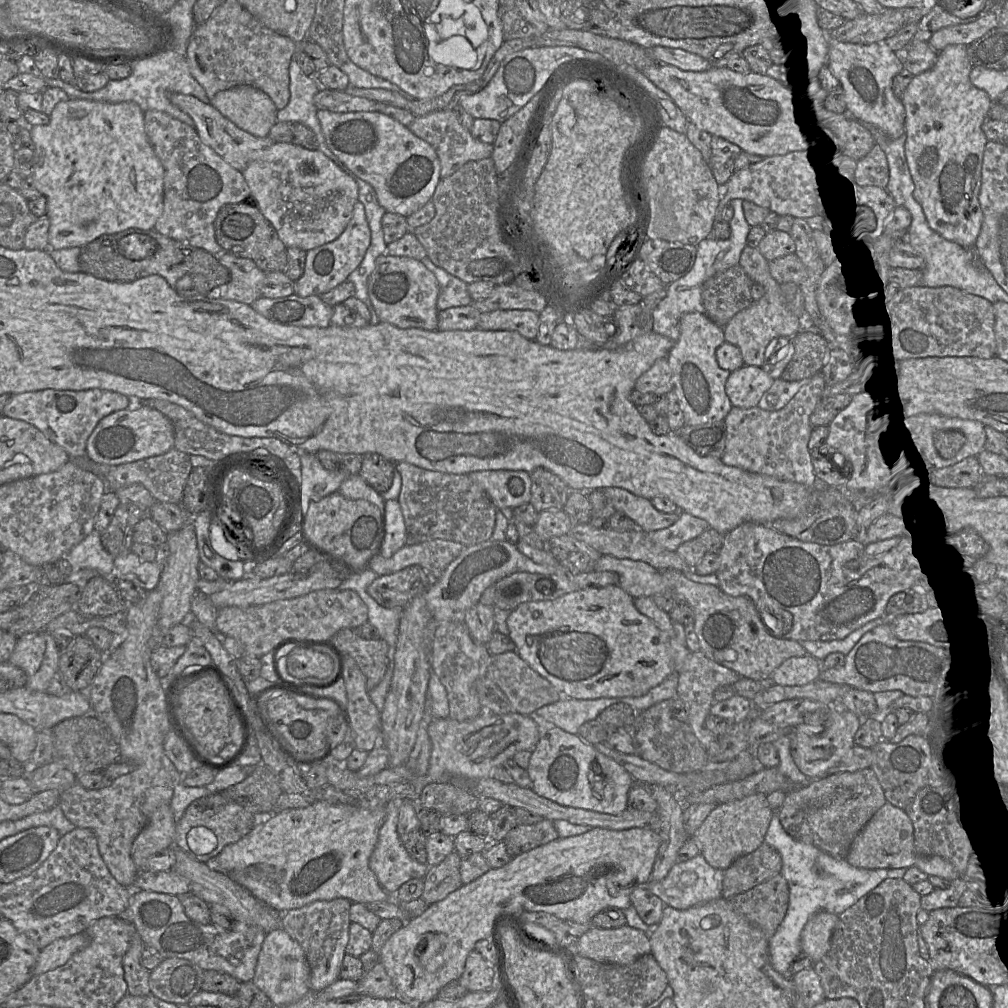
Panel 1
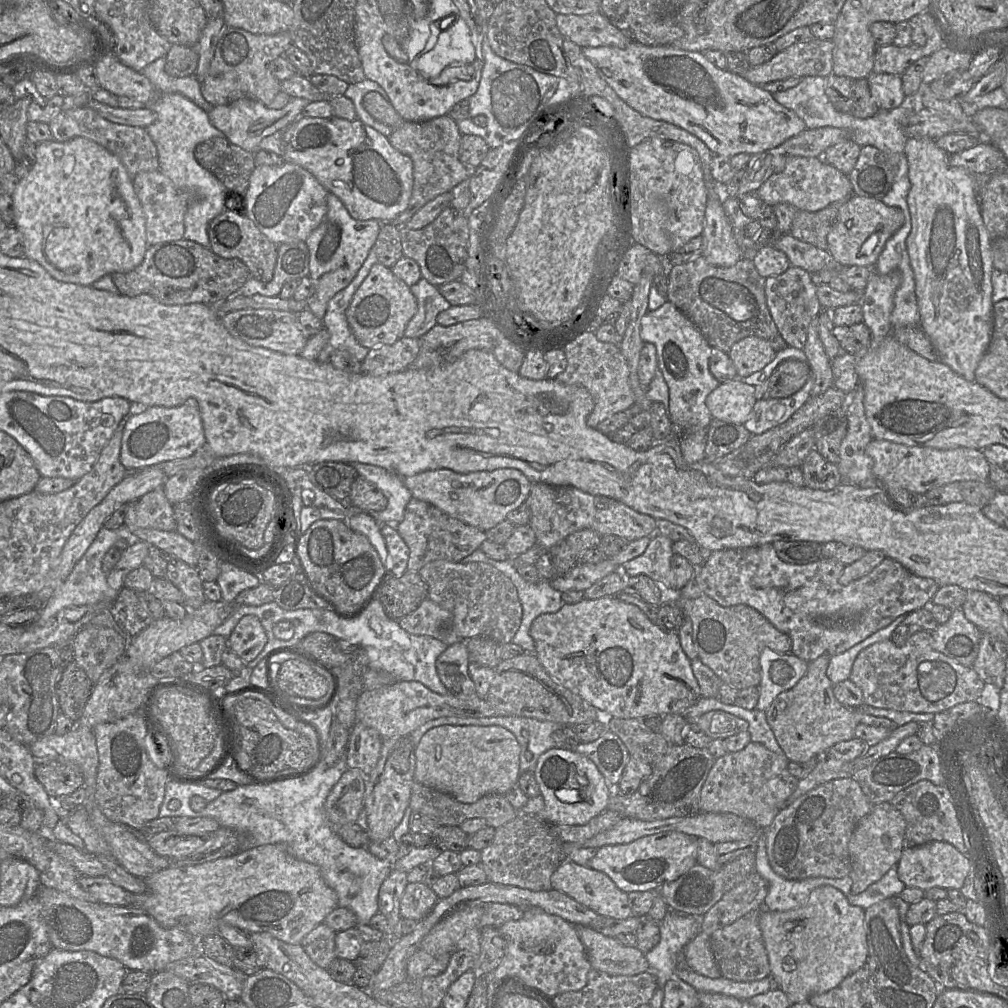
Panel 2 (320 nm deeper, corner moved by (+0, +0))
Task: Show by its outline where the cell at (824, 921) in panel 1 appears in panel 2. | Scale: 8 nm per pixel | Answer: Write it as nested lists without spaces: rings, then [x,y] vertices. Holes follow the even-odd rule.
[[[822,885],[815,888],[811,892],[806,903],[799,908],[788,911],[770,911],[762,909],[759,915],[759,927],[762,932],[764,945],[768,955],[770,972],[777,979],[779,989],[786,994],[792,1004],[805,1002],[808,1001],[808,999],[813,995],[828,992],[838,986],[846,977],[856,972],[863,966],[867,958],[867,939],[864,926],[864,917],[865,910],[863,908],[851,905],[842,892],[830,885]]]

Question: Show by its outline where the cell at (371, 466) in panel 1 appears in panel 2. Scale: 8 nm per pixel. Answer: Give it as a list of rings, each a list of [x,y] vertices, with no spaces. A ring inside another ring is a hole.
[[[357,476],[345,503],[357,507],[372,517],[374,515],[373,512],[379,512],[385,509],[387,498],[374,484],[361,476]]]

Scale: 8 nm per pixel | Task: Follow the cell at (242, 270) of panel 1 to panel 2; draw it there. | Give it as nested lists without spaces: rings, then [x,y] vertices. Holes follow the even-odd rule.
[[[305,242],[282,243],[277,246],[277,260],[273,278],[268,282],[249,277],[236,292],[241,296],[260,294],[278,296],[283,284],[309,275],[309,250]]]

